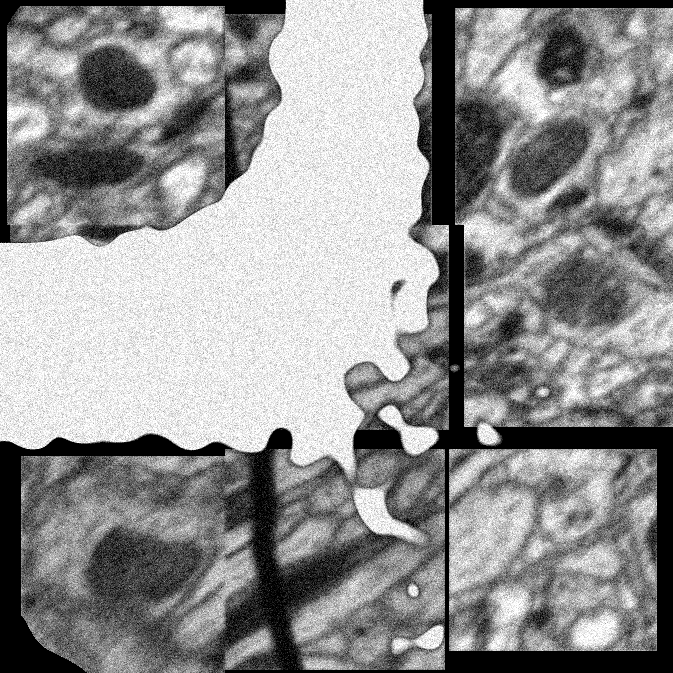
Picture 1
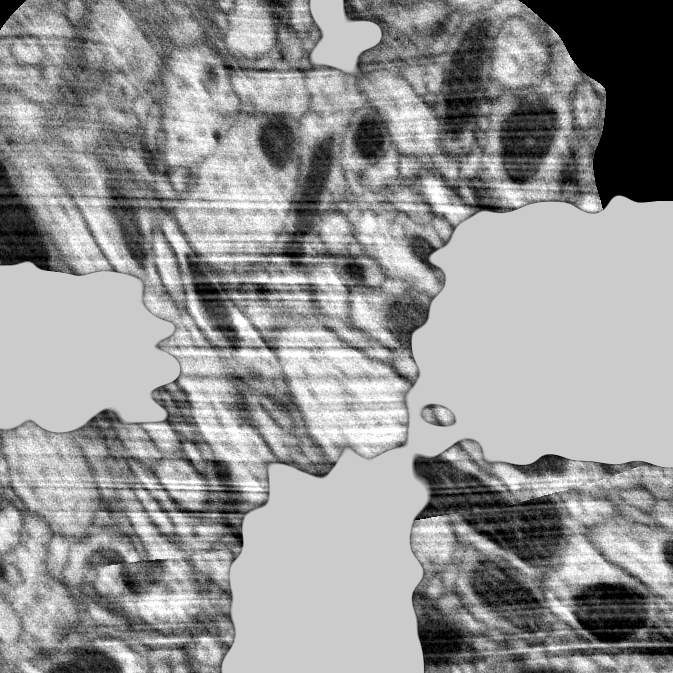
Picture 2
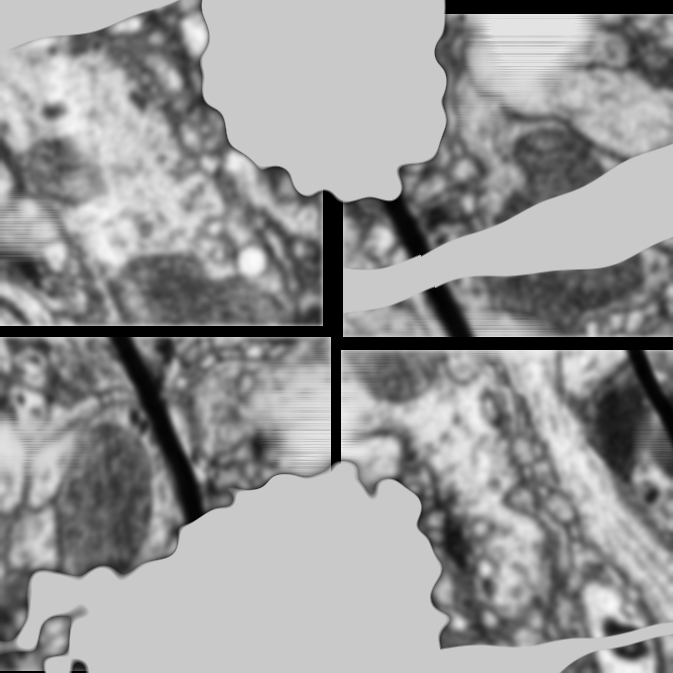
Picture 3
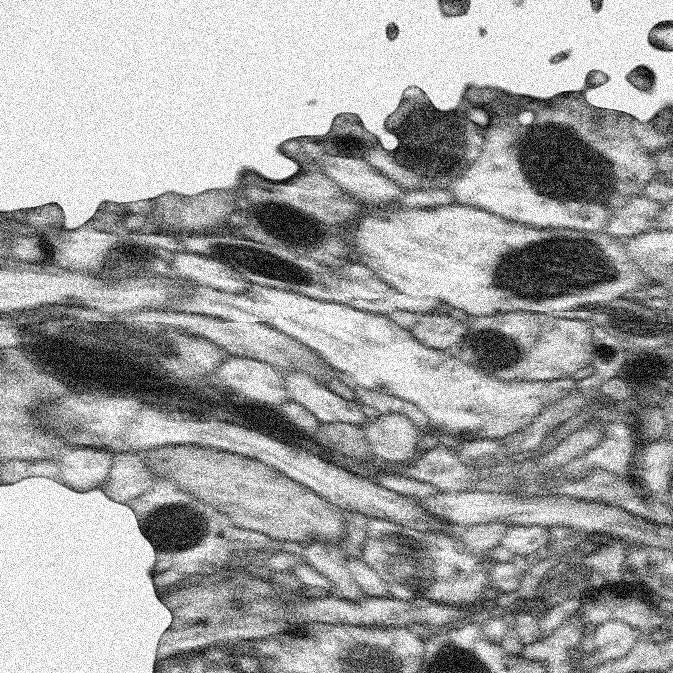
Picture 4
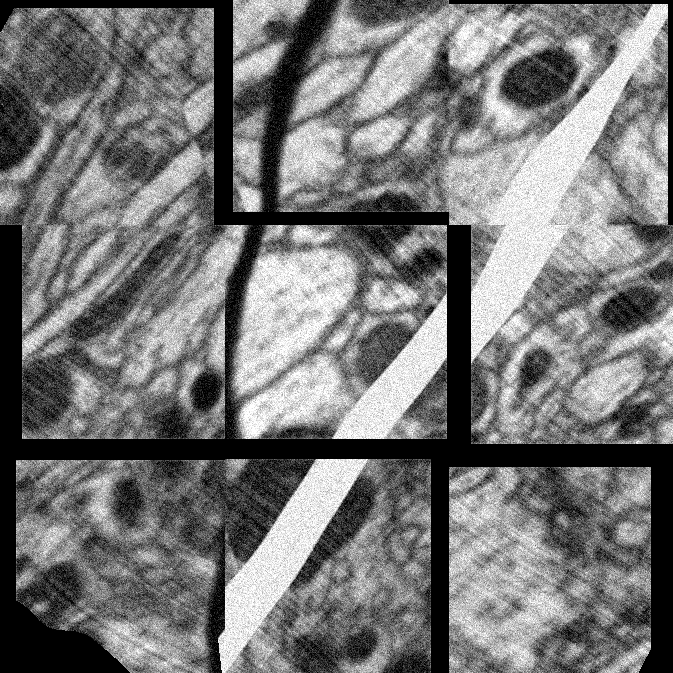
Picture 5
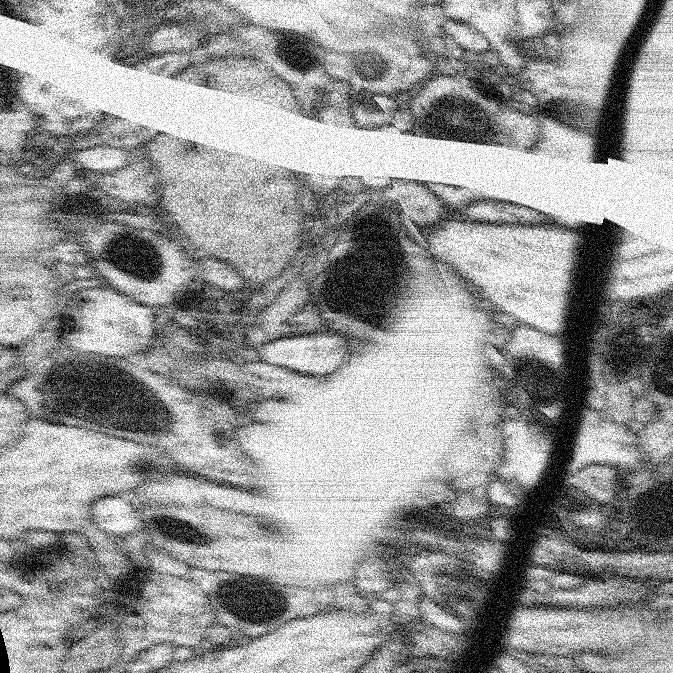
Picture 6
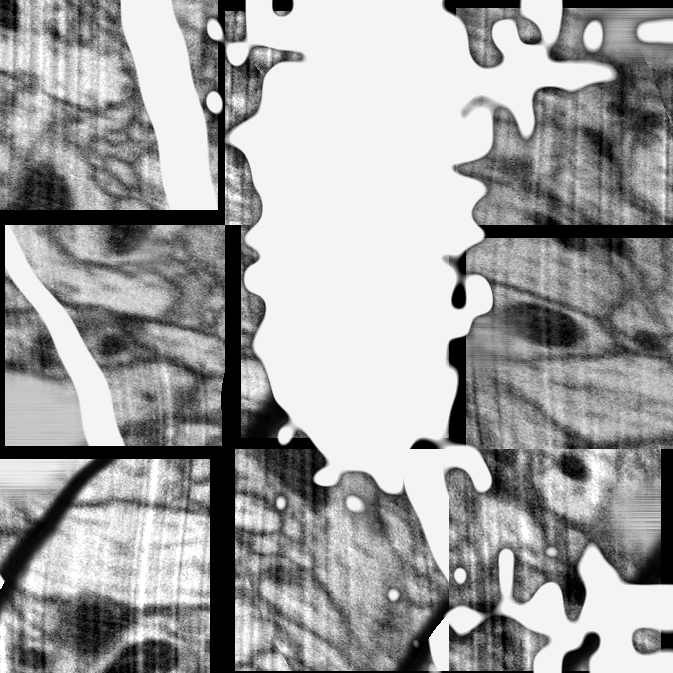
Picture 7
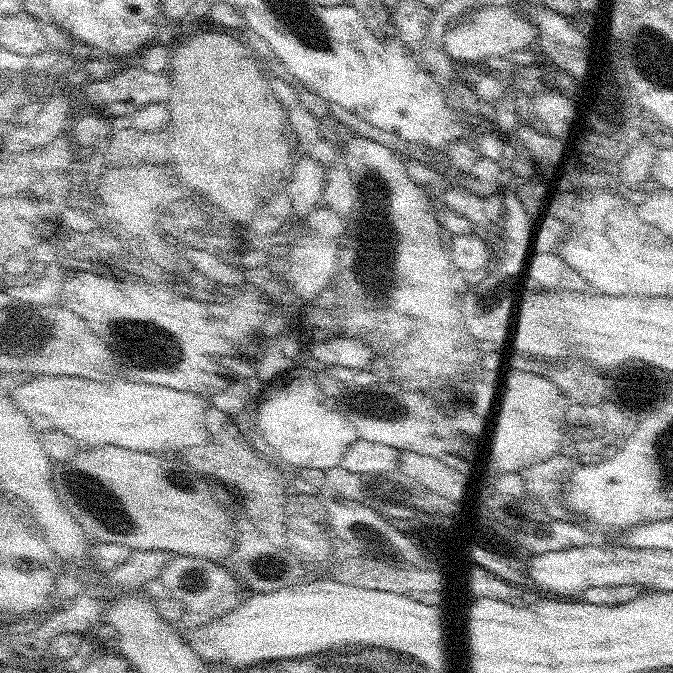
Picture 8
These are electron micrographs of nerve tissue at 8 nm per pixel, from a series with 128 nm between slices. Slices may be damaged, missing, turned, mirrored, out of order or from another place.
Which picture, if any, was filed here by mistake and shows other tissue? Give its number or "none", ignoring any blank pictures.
3

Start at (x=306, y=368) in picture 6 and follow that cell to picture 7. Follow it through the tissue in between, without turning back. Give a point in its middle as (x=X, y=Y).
(x=245, y=512)

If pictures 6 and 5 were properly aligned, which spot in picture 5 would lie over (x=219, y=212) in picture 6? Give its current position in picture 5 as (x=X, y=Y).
(x=568, y=207)

